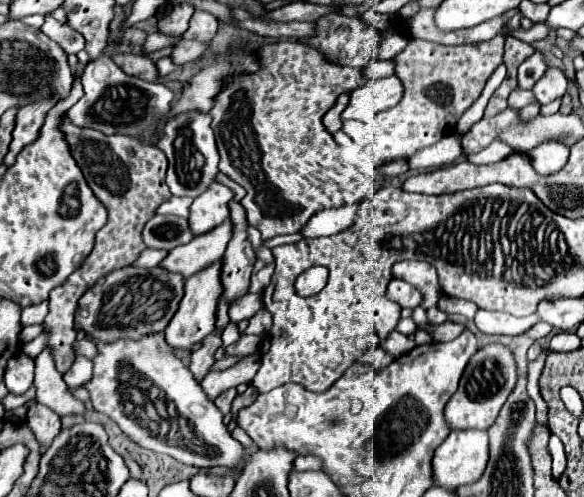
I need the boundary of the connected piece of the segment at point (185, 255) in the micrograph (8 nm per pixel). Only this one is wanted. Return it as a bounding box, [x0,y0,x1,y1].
[161,219,233,277]

